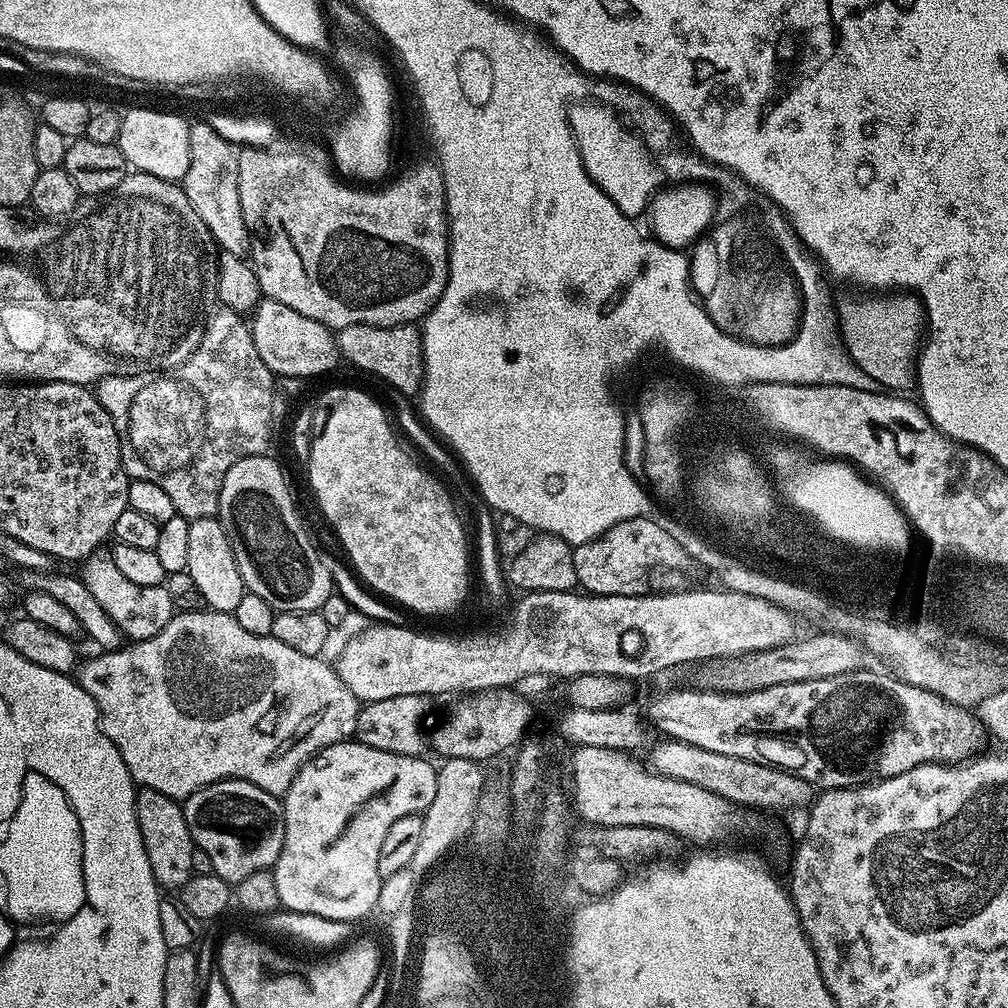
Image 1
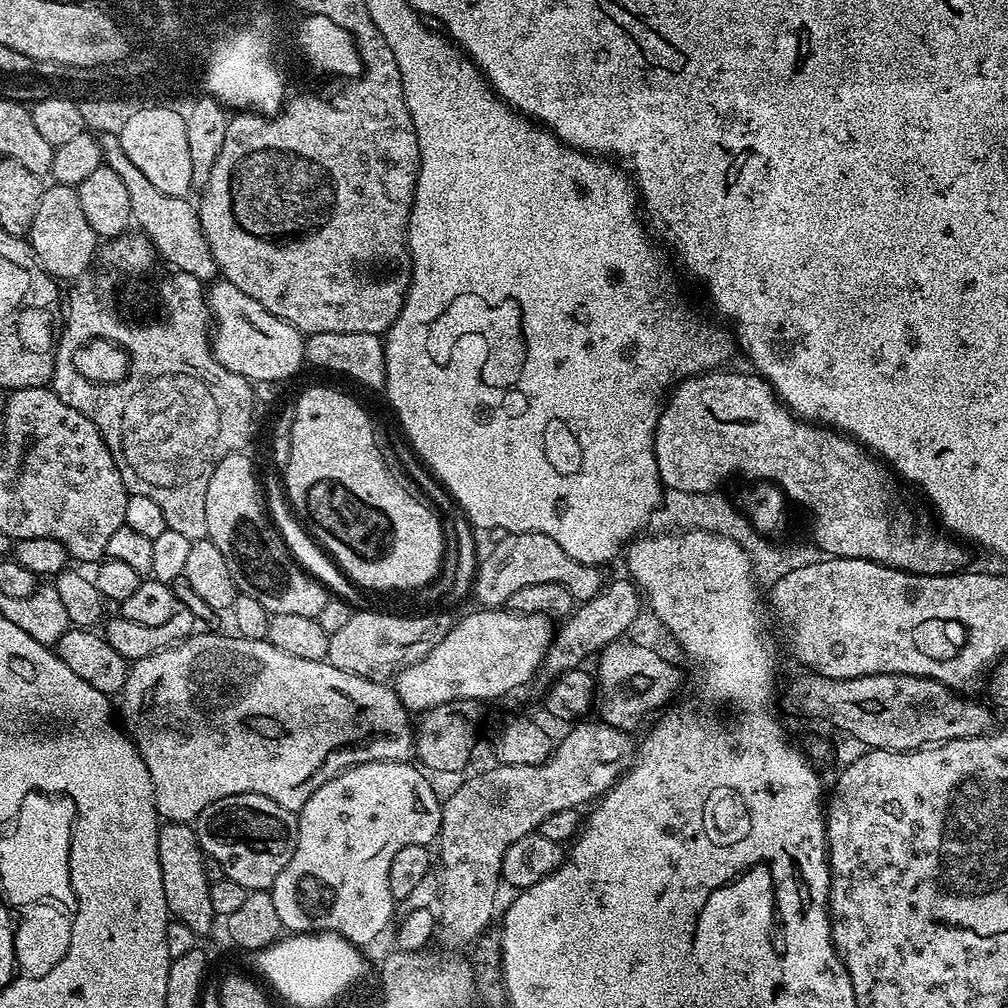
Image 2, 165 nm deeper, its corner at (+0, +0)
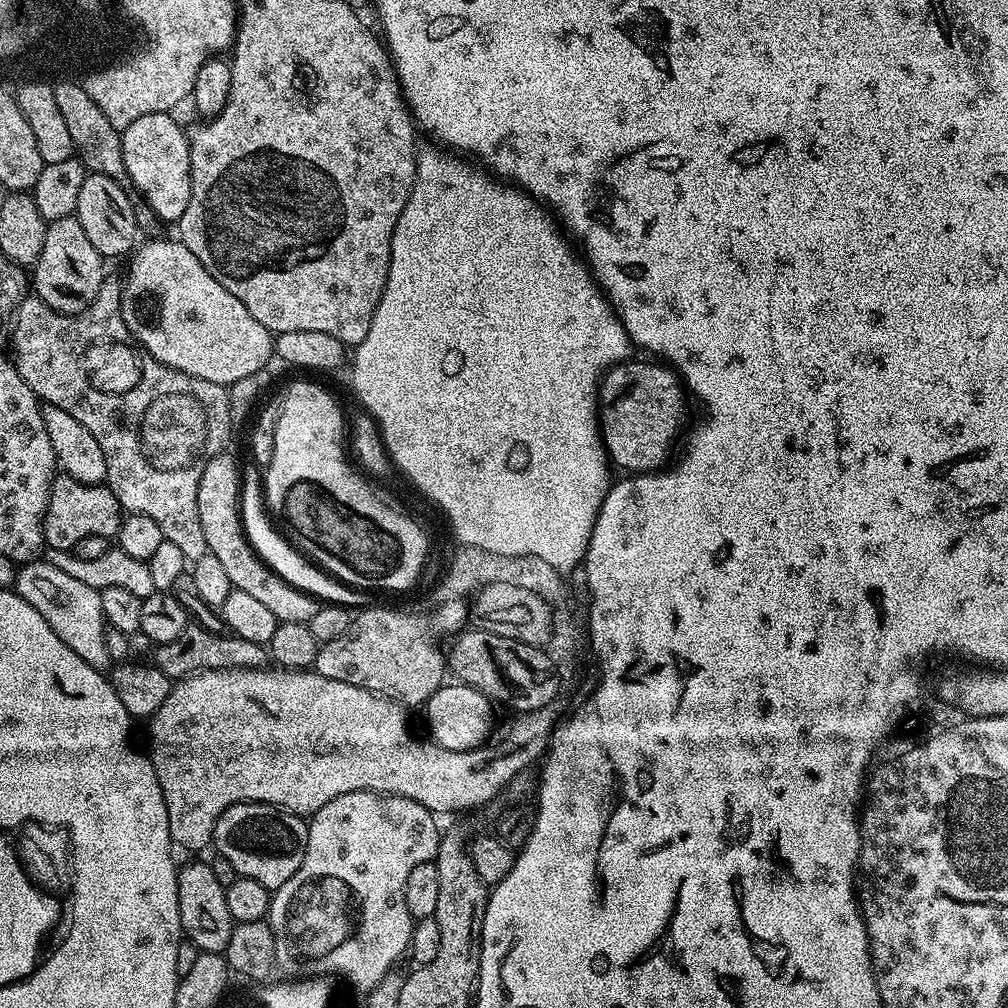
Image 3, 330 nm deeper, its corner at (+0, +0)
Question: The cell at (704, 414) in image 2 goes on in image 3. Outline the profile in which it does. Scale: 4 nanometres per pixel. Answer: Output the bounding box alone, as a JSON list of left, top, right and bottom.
[598,358,686,474]

